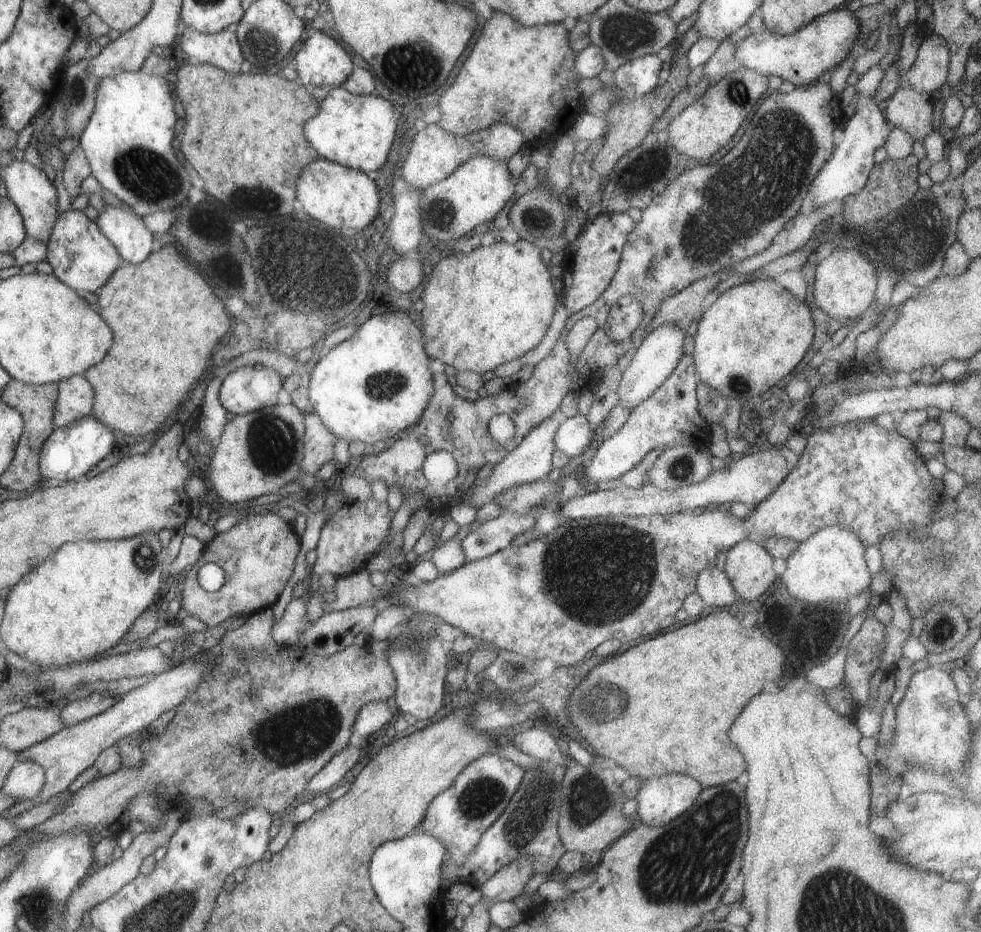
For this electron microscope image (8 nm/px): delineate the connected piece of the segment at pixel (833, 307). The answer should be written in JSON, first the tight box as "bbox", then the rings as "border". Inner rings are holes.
{"bbox":[814,248,878,320],"border":[[[837,248],[822,259],[814,270],[814,304],[827,316],[841,320],[858,320],[860,315],[875,300],[875,286],[878,282],[873,264],[859,254],[855,248]]]}

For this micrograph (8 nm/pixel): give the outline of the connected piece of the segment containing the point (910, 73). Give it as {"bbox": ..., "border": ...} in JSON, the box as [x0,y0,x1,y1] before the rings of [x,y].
{"bbox":[903,33,950,93],"border":[[[927,33],[919,44],[916,58],[905,72],[903,82],[915,92],[931,93],[943,88],[950,63],[949,46],[941,36]]]}

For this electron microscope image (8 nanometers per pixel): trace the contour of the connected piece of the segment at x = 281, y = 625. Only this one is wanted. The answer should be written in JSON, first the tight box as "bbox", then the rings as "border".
{"bbox":[271,598,311,648],"border":[[[292,598],[286,605],[279,622],[271,627],[271,638],[279,648],[295,648],[298,646],[299,634],[309,628],[311,622],[305,619],[306,604],[302,598]]]}

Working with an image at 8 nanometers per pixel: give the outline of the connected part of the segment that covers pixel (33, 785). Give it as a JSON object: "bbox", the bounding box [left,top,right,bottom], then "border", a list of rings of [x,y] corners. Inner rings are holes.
{"bbox":[1,760,43,802],"border":[[[24,760],[16,762],[5,777],[1,790],[3,794],[11,796],[13,802],[32,800],[43,786],[43,768],[35,762]]]}

